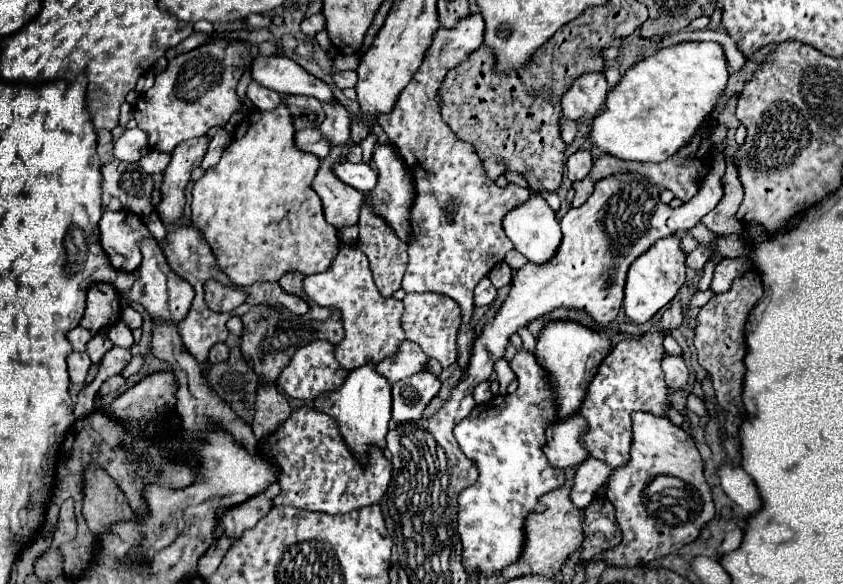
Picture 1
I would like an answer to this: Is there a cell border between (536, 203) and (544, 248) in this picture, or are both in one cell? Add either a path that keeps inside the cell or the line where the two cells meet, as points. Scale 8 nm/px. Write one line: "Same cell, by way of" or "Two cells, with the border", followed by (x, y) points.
Same cell, by way of (547, 215)

